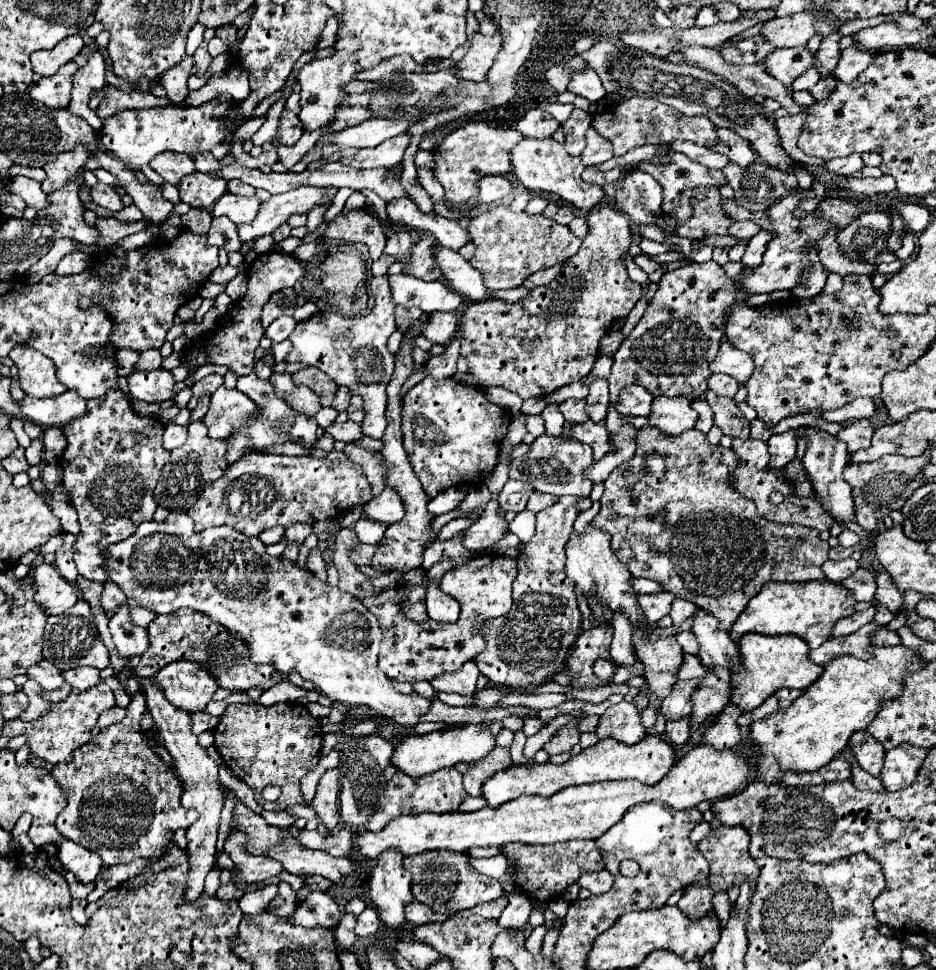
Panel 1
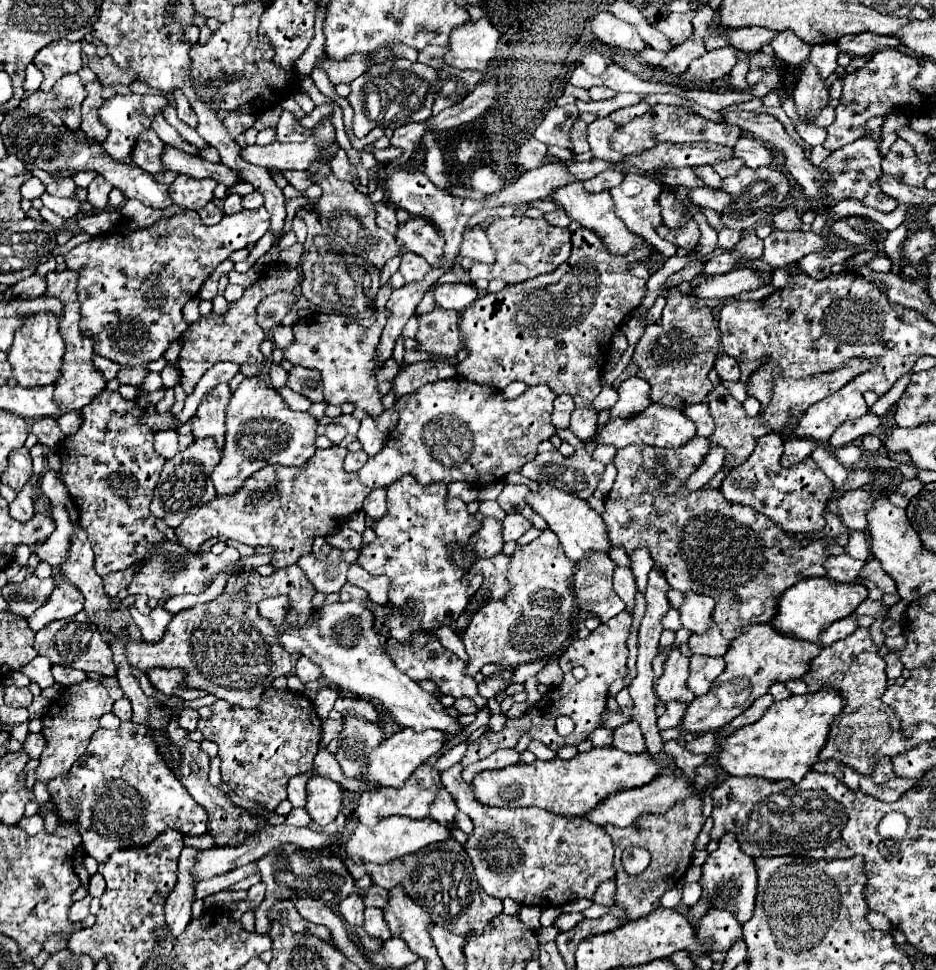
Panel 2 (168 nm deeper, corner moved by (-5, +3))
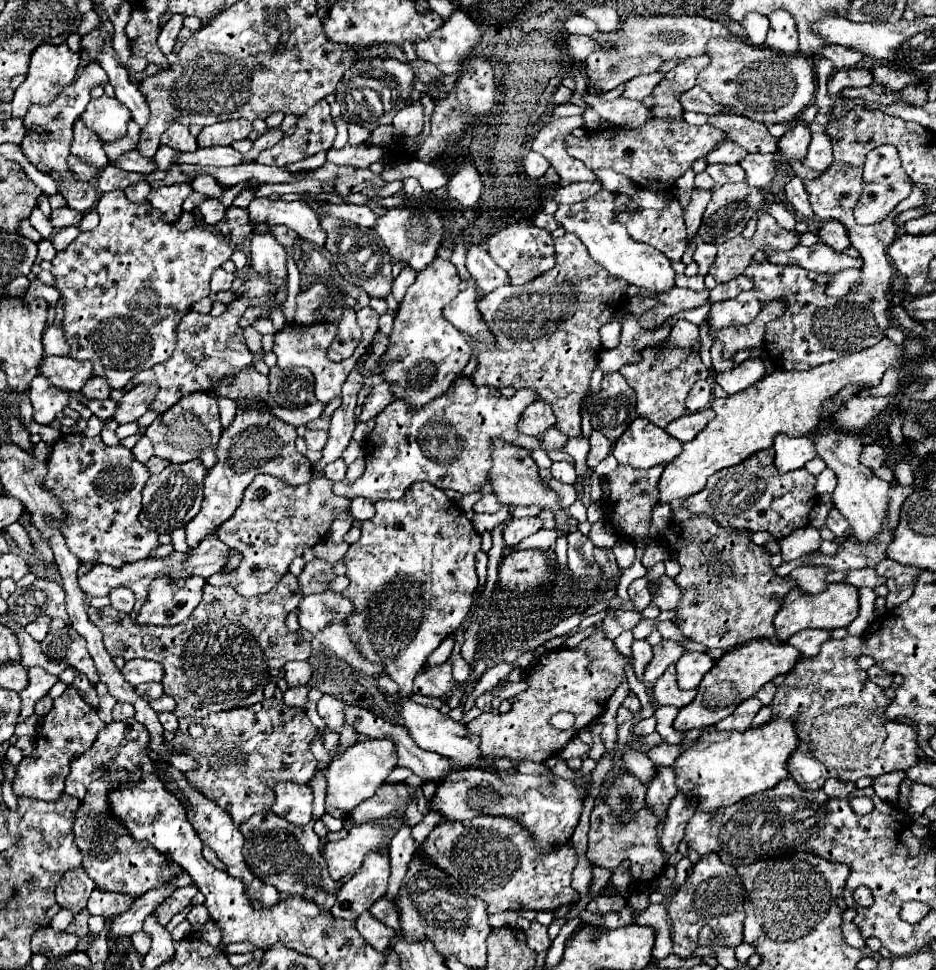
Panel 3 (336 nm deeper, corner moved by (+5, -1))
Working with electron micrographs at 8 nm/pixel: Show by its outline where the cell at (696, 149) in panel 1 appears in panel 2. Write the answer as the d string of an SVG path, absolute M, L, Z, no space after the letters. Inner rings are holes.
M732 158L732 160L724 160L724 162L718 162L718 164L714 164L714 170L722 176L722 178L726 178L726 176L732 176L732 174L736 174L740 168L744 166L744 162L740 160L740 158Z

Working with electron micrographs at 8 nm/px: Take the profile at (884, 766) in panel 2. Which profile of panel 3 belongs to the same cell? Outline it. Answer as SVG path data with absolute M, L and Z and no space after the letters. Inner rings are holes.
M890 772L890 774L882 774L882 776L878 776L878 778L874 778L874 784L872 784L872 788L874 788L874 792L882 798L882 800L886 800L886 802L896 802L896 798L898 798L898 786L900 786L900 782L904 780L904 772Z

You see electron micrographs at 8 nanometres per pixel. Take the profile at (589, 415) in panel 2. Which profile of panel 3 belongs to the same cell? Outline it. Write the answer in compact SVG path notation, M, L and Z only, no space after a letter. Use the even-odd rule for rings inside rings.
M552 426L544 432L544 436L540 436L540 440L542 440L542 448L546 452L550 452L550 450L556 450L556 448L564 448L566 442L568 442L568 436L564 436L562 432L558 432L556 426Z

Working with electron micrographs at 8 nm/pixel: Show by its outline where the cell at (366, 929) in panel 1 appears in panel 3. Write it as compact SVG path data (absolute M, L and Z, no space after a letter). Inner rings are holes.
M362 912L356 918L356 930L366 938L366 942L370 946L374 946L378 952L384 952L388 948L388 940L390 936L394 936L392 928L386 928L382 922L374 920L370 916L370 912Z

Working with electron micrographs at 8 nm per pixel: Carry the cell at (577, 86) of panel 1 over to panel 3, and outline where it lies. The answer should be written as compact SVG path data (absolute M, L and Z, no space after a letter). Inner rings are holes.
M586 94L584 102L586 106L594 108L604 120L610 120L612 124L622 128L638 128L650 116L650 112L638 100L628 100L628 98L600 100L598 94Z

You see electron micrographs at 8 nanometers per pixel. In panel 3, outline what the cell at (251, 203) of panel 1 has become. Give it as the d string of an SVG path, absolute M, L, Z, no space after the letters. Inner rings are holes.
M254 198L248 206L250 222L256 228L258 224L284 224L298 232L300 238L306 238L318 246L324 244L326 232L318 226L316 212L306 202L284 202L284 200L270 200L270 198Z

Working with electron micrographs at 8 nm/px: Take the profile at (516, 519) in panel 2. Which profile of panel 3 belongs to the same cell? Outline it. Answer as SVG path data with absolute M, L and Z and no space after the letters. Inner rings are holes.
M520 518L520 520L508 520L504 524L504 542L506 546L514 546L526 536L538 532L542 528L540 518Z

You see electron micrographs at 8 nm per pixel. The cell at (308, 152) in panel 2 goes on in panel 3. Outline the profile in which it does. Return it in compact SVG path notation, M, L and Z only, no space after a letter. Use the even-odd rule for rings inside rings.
M210 146L198 148L192 154L178 154L176 164L210 164L210 166L236 166L236 162L244 164L246 160L232 146Z

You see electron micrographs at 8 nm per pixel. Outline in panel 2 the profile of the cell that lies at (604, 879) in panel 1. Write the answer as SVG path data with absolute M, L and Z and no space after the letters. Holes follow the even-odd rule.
M606 880L604 884L600 884L600 888L596 890L592 900L596 904L602 904L602 906L612 906L614 900L616 900L614 896L616 896L616 882L614 880Z

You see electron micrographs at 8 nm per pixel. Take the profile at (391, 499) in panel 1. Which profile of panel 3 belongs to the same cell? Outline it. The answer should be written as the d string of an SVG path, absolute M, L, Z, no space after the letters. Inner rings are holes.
M354 498L350 504L350 514L360 522L370 520L374 516L374 504L366 498Z

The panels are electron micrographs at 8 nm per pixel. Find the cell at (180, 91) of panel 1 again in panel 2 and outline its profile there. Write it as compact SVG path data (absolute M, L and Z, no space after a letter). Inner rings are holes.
M174 90L172 94L174 94L174 100L176 100L178 118L180 118L184 124L188 124L190 128L196 128L196 122L198 122L198 118L196 118L196 114L194 114L194 110L192 110L192 106L190 106L188 98L182 94L182 90Z

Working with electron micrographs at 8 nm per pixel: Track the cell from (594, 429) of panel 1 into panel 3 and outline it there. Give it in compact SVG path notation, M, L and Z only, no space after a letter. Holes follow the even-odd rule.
M638 416L616 440L612 454L620 464L630 464L632 468L652 468L660 462L674 460L680 452L680 440L650 420Z

